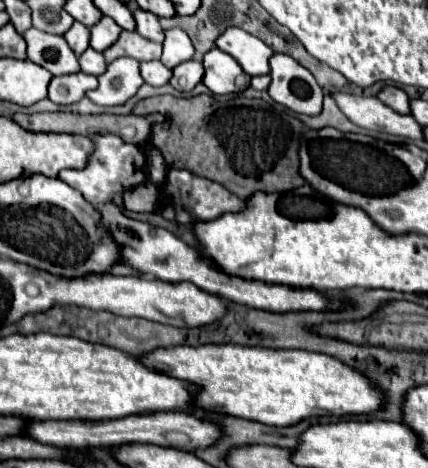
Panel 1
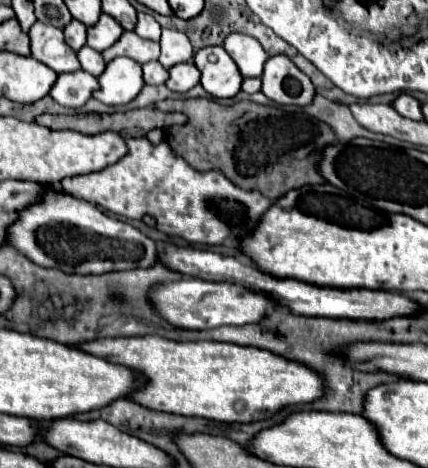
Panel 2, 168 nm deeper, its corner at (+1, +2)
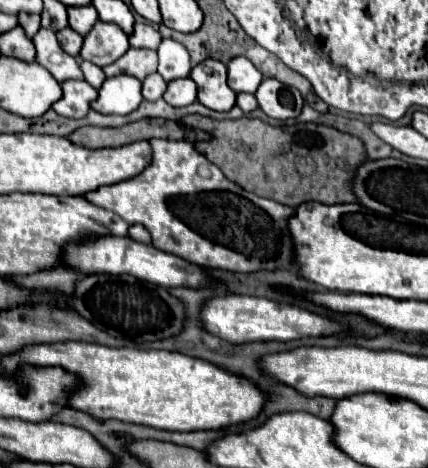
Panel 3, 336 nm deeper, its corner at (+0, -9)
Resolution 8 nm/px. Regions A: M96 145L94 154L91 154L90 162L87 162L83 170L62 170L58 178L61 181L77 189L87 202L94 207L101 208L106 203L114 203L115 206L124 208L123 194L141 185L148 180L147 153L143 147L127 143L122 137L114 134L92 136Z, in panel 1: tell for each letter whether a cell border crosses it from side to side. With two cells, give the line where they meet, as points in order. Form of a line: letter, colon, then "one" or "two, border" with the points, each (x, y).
A: one

